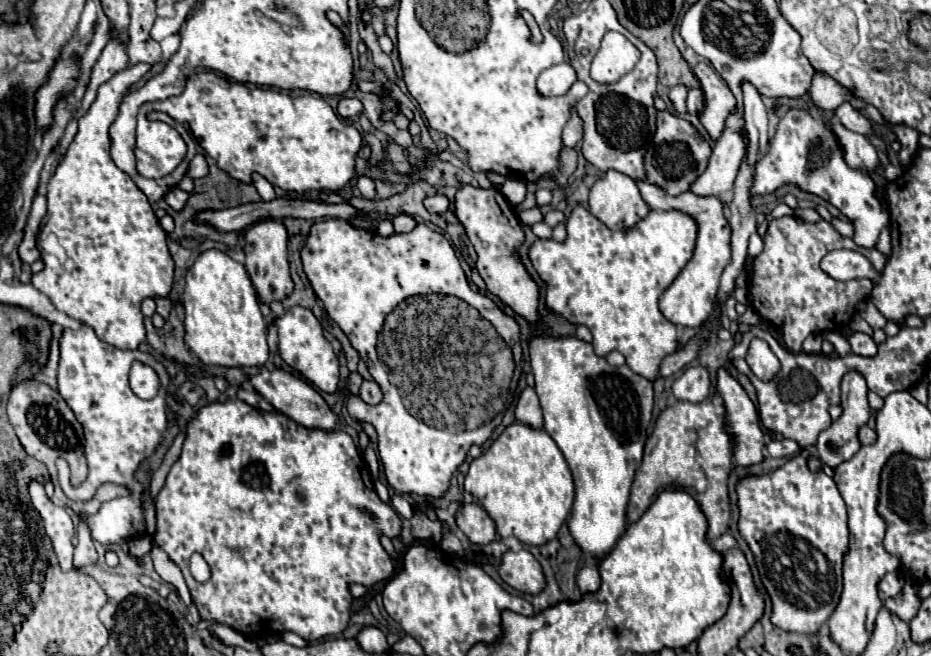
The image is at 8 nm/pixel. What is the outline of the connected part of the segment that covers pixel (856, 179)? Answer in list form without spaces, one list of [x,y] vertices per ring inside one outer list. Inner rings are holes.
[[[788,109],[780,117],[770,141],[770,151],[754,167],[752,195],[772,193],[784,183],[796,183],[800,189],[838,207],[840,213],[854,223],[854,241],[860,247],[874,249],[882,227],[888,225],[888,211],[882,209],[880,199],[876,197],[874,181],[866,173],[848,167],[834,133],[820,117],[812,117],[812,113],[802,109]]]

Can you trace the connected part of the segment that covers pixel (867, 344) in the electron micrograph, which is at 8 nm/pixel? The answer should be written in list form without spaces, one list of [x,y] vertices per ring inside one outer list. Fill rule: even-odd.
[[[850,333],[848,335],[848,343],[852,345],[852,351],[858,353],[858,355],[864,355],[864,357],[872,357],[876,355],[876,343],[870,335],[866,333]]]

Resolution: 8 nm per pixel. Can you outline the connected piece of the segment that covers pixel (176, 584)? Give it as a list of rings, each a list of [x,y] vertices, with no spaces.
[[[152,545],[150,555],[154,559],[154,569],[158,571],[158,575],[178,591],[180,599],[186,606],[190,606],[192,597],[180,569],[176,569],[176,565],[172,565],[172,561],[168,561],[168,557],[164,557],[164,553],[160,553],[160,549],[156,549],[156,545]]]

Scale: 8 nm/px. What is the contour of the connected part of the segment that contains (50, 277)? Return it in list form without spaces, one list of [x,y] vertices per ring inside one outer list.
[[[144,63],[116,73],[108,83],[100,85],[96,101],[80,119],[80,129],[74,141],[70,143],[62,163],[56,167],[54,177],[48,181],[48,213],[42,219],[42,231],[54,233],[58,237],[60,247],[66,251],[66,263],[46,263],[40,273],[32,275],[32,287],[44,293],[58,311],[82,321],[84,325],[90,325],[102,341],[124,351],[138,349],[138,345],[144,341],[144,317],[140,313],[142,299],[170,293],[174,279],[174,261],[168,251],[166,233],[158,225],[160,221],[156,219],[144,193],[124,171],[114,165],[110,157],[108,127],[116,119],[122,97],[142,75]]]

